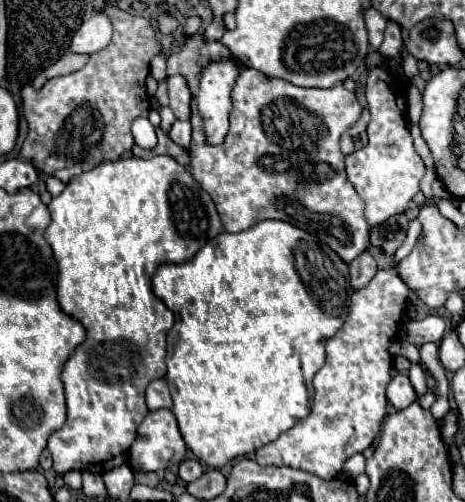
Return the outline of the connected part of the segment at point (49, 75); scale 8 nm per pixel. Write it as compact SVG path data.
M68 53L64 55L62 59L58 59L54 65L50 65L48 69L44 69L32 83L34 89L42 89L42 85L48 81L48 79L54 79L54 77L62 77L62 75L68 75L68 73L74 73L78 69L82 69L88 61L88 55L76 55L76 53Z

